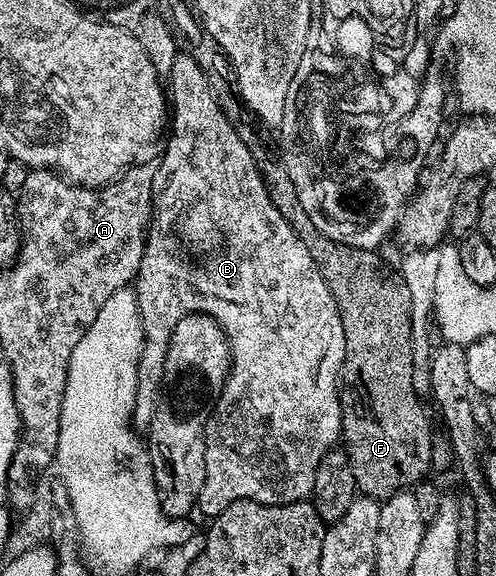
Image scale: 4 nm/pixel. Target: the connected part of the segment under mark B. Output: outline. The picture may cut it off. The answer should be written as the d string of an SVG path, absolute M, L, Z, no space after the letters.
M178 52L178 53L176 53L176 55L175 55L175 56L174 56L174 64L170 64L170 72L169 72L169 73L168 73L168 75L167 75L167 76L166 76L166 90L167 90L167 93L168 93L168 94L169 94L169 95L170 95L170 133L169 133L169 134L168 134L168 135L167 135L167 138L168 138L168 137L169 137L169 138L168 138L168 147L166 147L166 148L165 148L165 150L164 150L164 154L165 154L165 158L164 158L164 159L162 159L162 160L161 160L161 162L160 162L160 163L158 163L158 164L157 164L157 163L155 163L155 166L154 166L154 180L153 180L153 181L152 181L152 220L151 220L151 222L149 222L149 223L148 223L148 236L147 236L147 238L145 238L145 240L144 240L144 251L143 251L143 252L142 252L142 264L141 264L141 265L140 265L140 267L139 267L139 268L138 268L138 272L137 272L137 273L136 273L136 280L135 280L135 283L134 283L134 289L135 289L135 292L136 292L136 303L137 303L137 304L138 304L138 312L139 312L139 313L140 313L140 319L141 319L141 320L142 320L142 328L143 328L143 329L144 329L144 343L143 343L143 344L142 344L142 352L141 352L141 353L140 353L140 355L139 355L139 356L138 356L138 388L137 388L137 389L136 389L136 406L135 406L135 407L134 407L134 409L133 409L133 410L132 410L132 429L133 429L133 430L135 430L135 431L137 431L137 432L144 432L144 431L147 431L147 429L148 429L148 426L149 426L149 425L150 425L150 424L151 424L151 423L152 423L152 417L153 417L153 416L154 416L154 412L155 412L155 411L156 411L156 410L159 410L159 409L161 409L161 406L162 406L162 387L163 387L163 385L164 385L164 365L165 365L165 364L166 364L166 348L167 348L167 347L168 347L168 341L169 341L169 340L170 340L170 336L171 336L171 335L172 335L172 333L173 333L173 332L174 332L174 328L175 328L175 327L176 327L176 325L177 325L177 324L178 324L178 320L182 320L182 319L183 319L183 318L185 318L185 316L187 316L187 315L188 315L188 314L208 314L208 315L209 315L209 316L211 316L211 317L212 317L212 319L213 319L213 320L214 320L214 321L215 321L215 322L216 322L216 323L218 323L218 325L220 325L220 327L222 327L222 329L224 329L224 334L225 334L225 336L227 336L227 338L228 338L228 347L229 347L229 348L230 348L230 349L231 349L231 350L232 350L232 368L231 368L231 370L229 370L229 372L228 372L228 379L227 379L227 380L226 380L226 384L225 384L225 385L224 385L224 387L223 387L223 388L222 388L222 392L221 392L221 393L220 393L220 399L218 399L218 400L217 400L217 402L216 402L216 404L215 404L215 406L213 406L213 407L212 407L212 414L211 414L211 415L210 415L210 416L209 416L209 417L208 417L208 423L207 423L207 424L205 424L205 425L204 425L204 455L205 455L205 456L206 456L206 480L205 480L205 481L204 481L204 487L203 487L203 488L202 488L202 492L201 492L201 493L200 493L200 500L199 500L199 503L198 503L198 510L199 510L199 513L201 513L201 512L202 512L202 513L204 513L204 514L208 514L208 515L207 515L207 516L215 516L215 515L218 515L218 514L221 514L221 512L223 512L223 510L225 510L225 509L226 509L226 508L230 508L230 504L231 504L231 503L232 503L232 502L233 502L233 501L234 501L234 500L254 500L254 501L255 501L255 502L261 502L261 503L262 503L262 504L270 504L270 505L271 505L271 506L289 506L289 505L290 505L290 503L291 503L291 502L303 502L303 501L305 501L305 499L307 499L307 498L308 498L308 497L309 497L309 495L311 495L311 493L312 493L312 489L313 489L313 488L314 488L314 480L315 480L315 473L316 473L316 472L317 472L317 471L318 471L318 466L319 466L319 462L320 462L320 461L321 461L321 460L322 460L322 458L323 458L323 457L324 457L324 456L326 456L326 454L327 454L327 452L328 452L328 450L331 450L331 449L333 449L333 447L335 447L335 446L336 446L336 445L337 445L337 443L339 443L339 442L340 442L340 441L341 441L341 438L342 438L342 411L341 411L341 409L340 409L340 388L341 388L341 385L340 385L340 371L341 371L341 370L343 370L343 368L344 368L344 357L345 357L345 356L346 356L346 336L345 336L345 335L344 335L344 333L343 333L343 332L342 332L342 320L341 320L341 319L340 319L340 309L339 309L339 308L338 308L338 304L337 304L337 303L336 303L336 301L335 301L335 300L334 300L334 296L333 296L333 295L332 295L332 293L331 293L331 292L330 292L330 288L329 288L329 287L328 287L328 285L327 285L327 284L326 284L326 280L325 280L325 279L324 279L324 278L323 278L323 276L322 276L322 275L321 275L321 274L320 274L320 273L319 273L319 272L318 272L318 268L317 268L317 267L316 267L316 262L315 262L315 260L314 260L314 259L313 259L313 258L312 258L312 257L311 257L311 256L310 256L310 252L306 252L306 244L302 244L302 240L301 240L301 239L300 239L300 237L298 237L298 235L297 235L297 234L296 234L296 233L295 233L295 232L294 232L294 228L290 228L290 224L289 224L289 223L288 223L288 221L287 221L287 220L285 220L285 218L284 218L284 217L283 217L283 216L282 216L282 212L278 212L278 208L274 208L274 200L270 200L270 196L269 196L269 195L268 195L268 193L267 193L267 192L266 192L266 184L265 184L265 183L264 183L264 178L263 178L263 176L262 176L262 175L260 175L260 173L259 173L259 172L258 172L258 168L257 168L257 167L256 167L256 165L255 165L255 164L254 164L254 156L250 156L250 148L246 148L246 144L242 144L242 136L238 136L238 132L237 132L237 131L236 131L236 130L235 130L235 129L234 129L234 128L233 128L233 127L232 127L232 125L231 125L231 124L230 124L230 120L229 120L229 119L228 119L228 118L227 118L227 116L225 116L225 114L224 114L224 115L222 115L222 116L218 116L218 118L216 118L216 116L214 116L214 106L220 106L220 105L219 105L219 104L212 104L212 101L213 101L213 100L214 100L214 99L216 99L216 97L215 97L215 96L210 96L210 91L211 91L211 90L206 90L206 83L208 83L208 82L209 82L209 81L210 81L210 74L209 74L209 71L207 71L207 72L206 72L206 71L204 71L204 70L203 70L203 68L202 68L202 67L200 67L200 62L199 62L199 60L198 60L198 59L196 59L196 58L195 58L195 56L194 56L194 55L192 55L192 54L184 54L184 52Z

